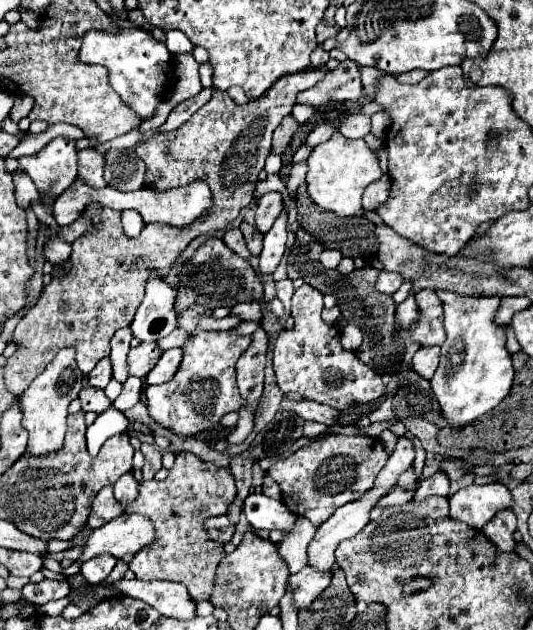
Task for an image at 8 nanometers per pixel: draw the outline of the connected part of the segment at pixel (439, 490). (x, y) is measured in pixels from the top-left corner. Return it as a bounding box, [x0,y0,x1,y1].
[414,472,450,502]

